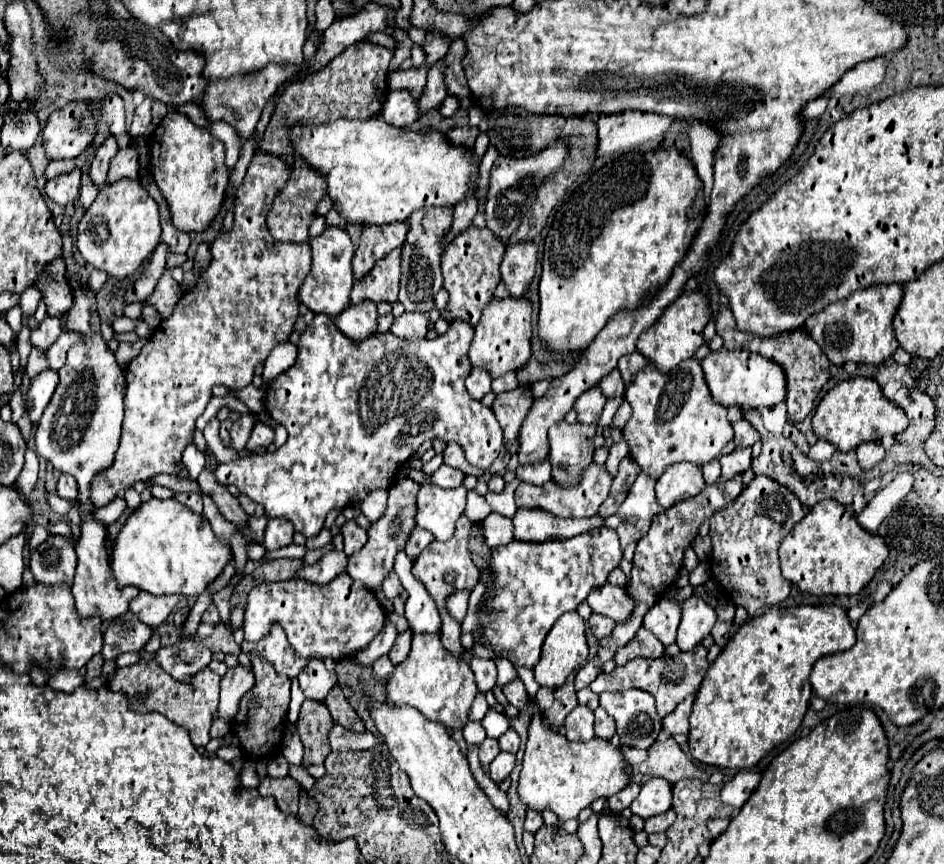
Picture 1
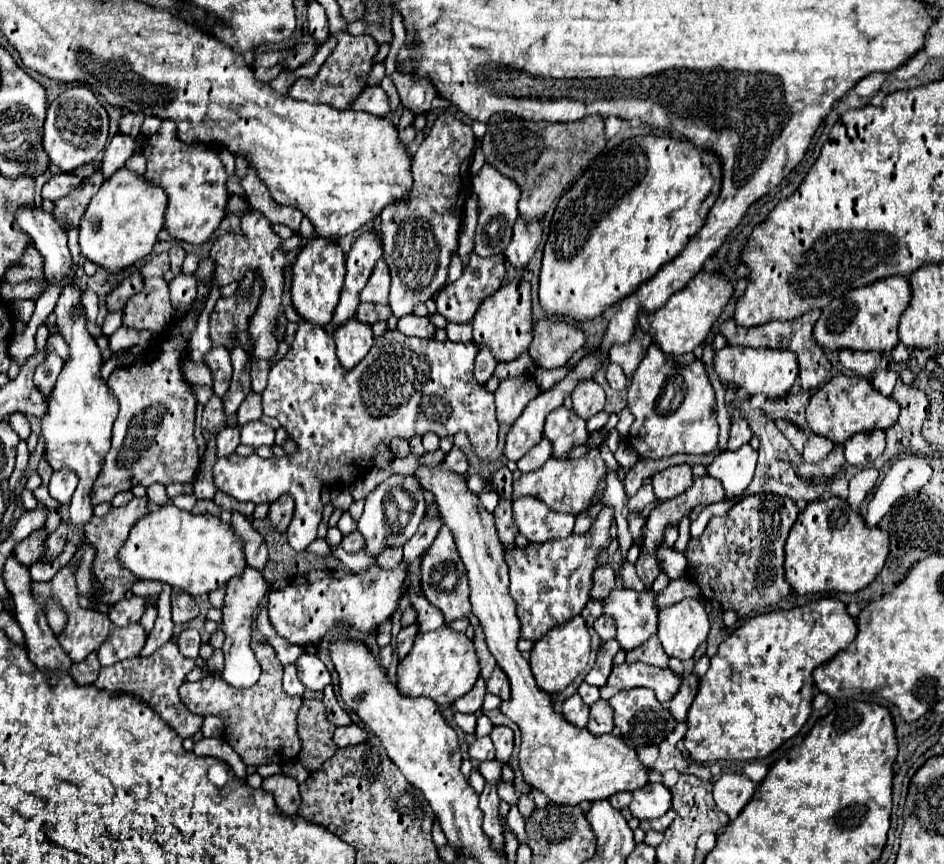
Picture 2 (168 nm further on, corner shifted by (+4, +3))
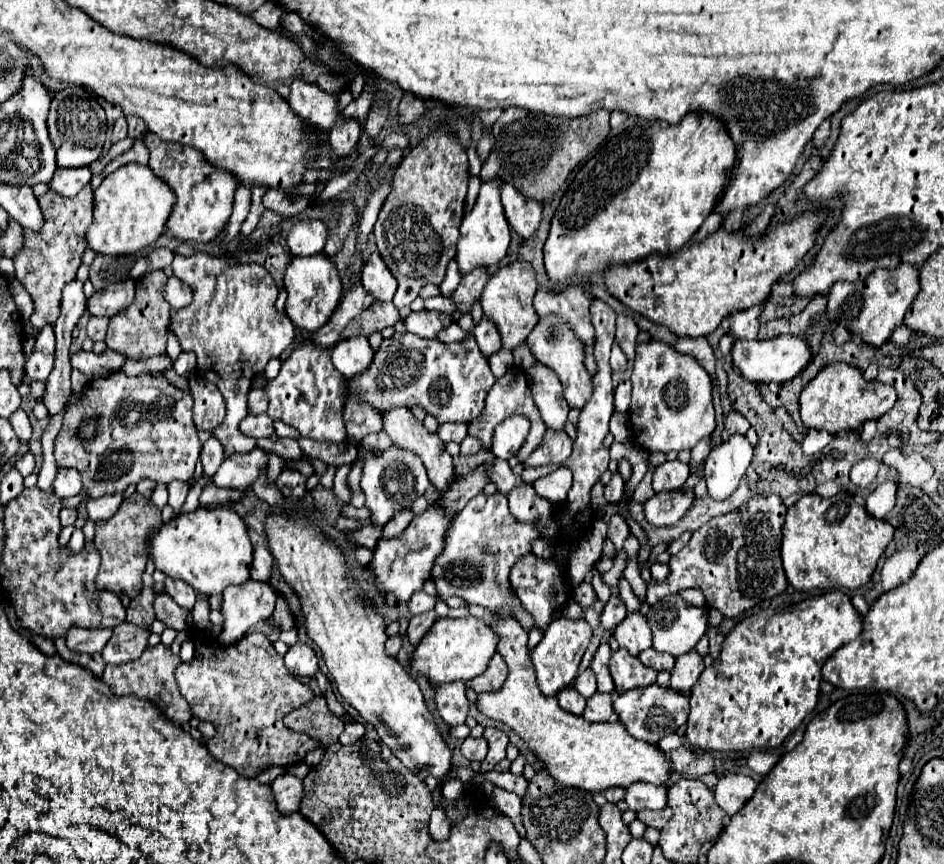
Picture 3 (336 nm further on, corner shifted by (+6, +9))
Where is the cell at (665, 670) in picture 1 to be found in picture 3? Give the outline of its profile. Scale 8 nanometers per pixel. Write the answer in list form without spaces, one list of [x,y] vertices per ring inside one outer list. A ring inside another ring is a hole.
[[[617,649],[611,655],[609,671],[615,681],[617,693],[625,693],[635,687],[647,687],[647,685],[655,683],[655,675],[657,675],[655,669],[645,667],[637,657],[633,657],[629,653],[621,653],[621,649]]]

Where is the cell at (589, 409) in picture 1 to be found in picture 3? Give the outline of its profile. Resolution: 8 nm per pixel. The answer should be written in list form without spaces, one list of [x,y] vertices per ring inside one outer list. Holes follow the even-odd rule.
[[[547,315],[547,317],[539,319],[535,329],[527,337],[527,345],[539,363],[551,367],[557,373],[569,407],[581,409],[587,403],[587,399],[591,397],[593,385],[591,385],[591,377],[589,377],[585,363],[583,363],[585,361],[585,353],[583,353],[585,347],[583,347],[583,343],[579,343],[579,339],[575,339],[575,333],[571,333],[567,323],[563,323],[563,319],[559,319],[557,315]]]

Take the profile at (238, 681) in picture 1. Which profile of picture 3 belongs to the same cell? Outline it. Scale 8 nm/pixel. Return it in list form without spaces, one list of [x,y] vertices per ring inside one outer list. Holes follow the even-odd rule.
[[[249,579],[243,585],[231,585],[223,591],[223,633],[219,641],[225,645],[237,643],[249,627],[261,619],[269,619],[275,609],[275,591],[269,583]]]

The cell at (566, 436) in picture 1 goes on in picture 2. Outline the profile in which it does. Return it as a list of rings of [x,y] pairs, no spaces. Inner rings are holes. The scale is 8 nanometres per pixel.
[[[565,405],[547,415],[543,435],[551,441],[553,457],[557,459],[567,459],[573,447],[586,443],[589,434],[587,421],[577,417],[577,413]]]

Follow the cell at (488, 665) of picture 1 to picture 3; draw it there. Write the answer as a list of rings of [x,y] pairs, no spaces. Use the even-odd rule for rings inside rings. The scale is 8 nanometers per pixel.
[[[455,681],[455,683],[437,685],[435,687],[435,705],[437,705],[441,719],[449,727],[465,723],[465,717],[469,711],[469,701],[465,697],[465,683]]]

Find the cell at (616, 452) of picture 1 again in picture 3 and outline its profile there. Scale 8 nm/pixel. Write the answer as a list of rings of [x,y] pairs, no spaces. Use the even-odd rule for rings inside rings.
[[[625,379],[617,385],[615,389],[615,411],[627,413],[629,409],[629,401],[631,401],[631,381]]]

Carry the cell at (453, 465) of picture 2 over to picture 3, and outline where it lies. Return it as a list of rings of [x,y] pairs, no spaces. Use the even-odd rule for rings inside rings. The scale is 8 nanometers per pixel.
[[[467,435],[465,441],[461,443],[461,455],[473,455],[473,453],[477,453],[481,447],[483,447],[483,445],[479,443],[479,439]]]

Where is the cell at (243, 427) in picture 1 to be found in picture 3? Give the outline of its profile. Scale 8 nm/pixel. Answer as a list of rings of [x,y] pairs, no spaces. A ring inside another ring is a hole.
[[[211,437],[209,441],[205,441],[203,443],[203,449],[201,449],[201,463],[203,463],[203,473],[207,475],[207,477],[213,477],[215,475],[215,471],[219,469],[219,465],[223,463],[223,447],[221,447],[221,443],[215,439],[215,437]]]

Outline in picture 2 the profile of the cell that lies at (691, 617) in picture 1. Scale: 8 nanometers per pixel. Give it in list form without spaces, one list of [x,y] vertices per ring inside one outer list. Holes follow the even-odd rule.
[[[683,599],[675,605],[661,609],[661,613],[659,613],[657,635],[661,639],[661,645],[667,655],[679,657],[681,661],[693,657],[697,647],[707,639],[707,633],[709,633],[709,619],[707,619],[703,601],[699,601],[699,599]]]

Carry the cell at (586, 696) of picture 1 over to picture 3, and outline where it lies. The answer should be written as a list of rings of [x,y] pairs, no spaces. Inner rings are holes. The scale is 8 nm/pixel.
[[[587,667],[577,679],[575,679],[575,689],[587,699],[587,697],[591,697],[595,691],[597,691],[597,687],[595,687],[595,675],[593,675],[593,671]]]

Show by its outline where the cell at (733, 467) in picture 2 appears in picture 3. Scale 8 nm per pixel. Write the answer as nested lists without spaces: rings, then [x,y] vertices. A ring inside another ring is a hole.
[[[731,435],[731,439],[715,447],[705,459],[705,481],[709,495],[713,499],[727,499],[751,465],[751,457],[753,447],[745,435]]]

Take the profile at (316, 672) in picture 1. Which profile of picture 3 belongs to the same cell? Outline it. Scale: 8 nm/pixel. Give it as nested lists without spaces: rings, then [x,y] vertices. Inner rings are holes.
[[[297,641],[293,647],[289,647],[289,651],[285,655],[285,667],[295,677],[313,677],[315,671],[319,669],[317,655],[309,645]]]

